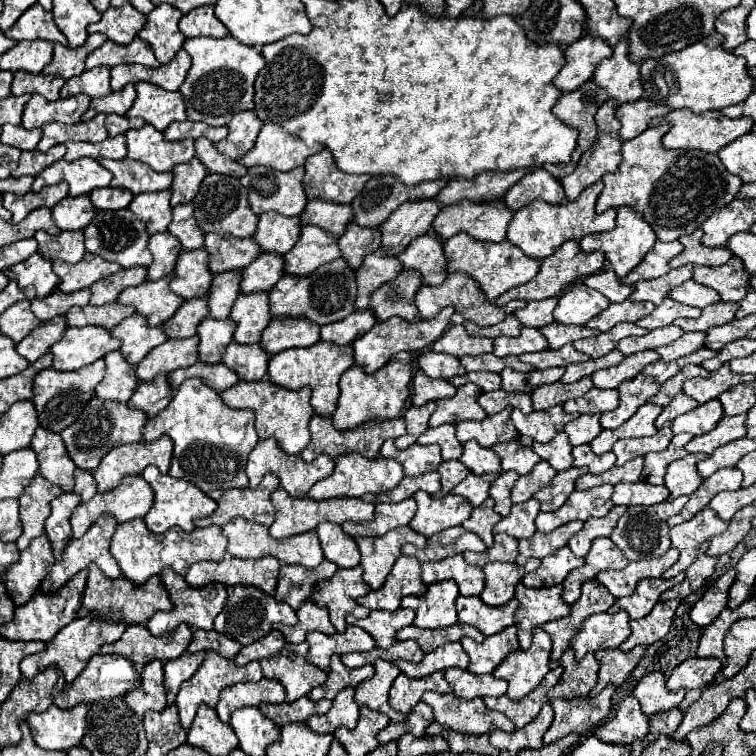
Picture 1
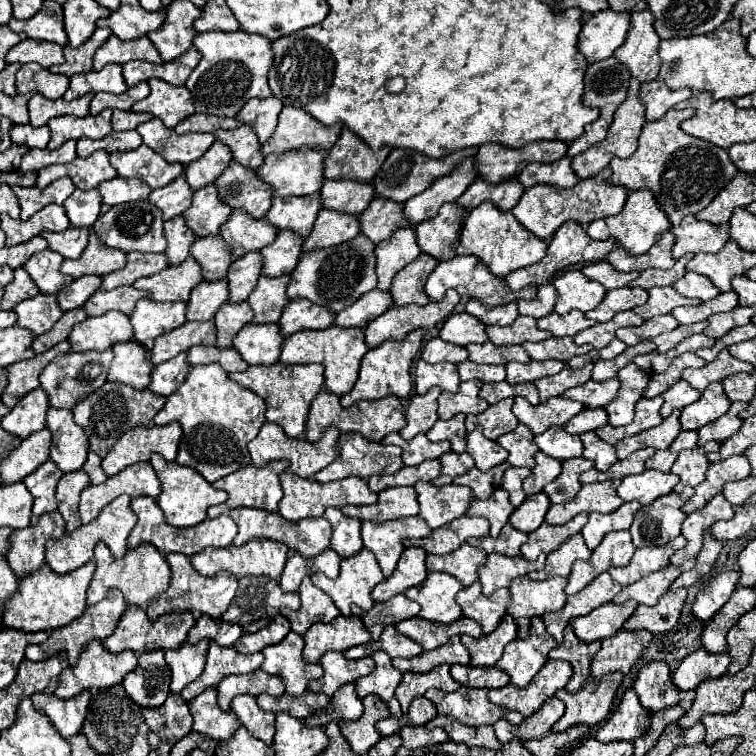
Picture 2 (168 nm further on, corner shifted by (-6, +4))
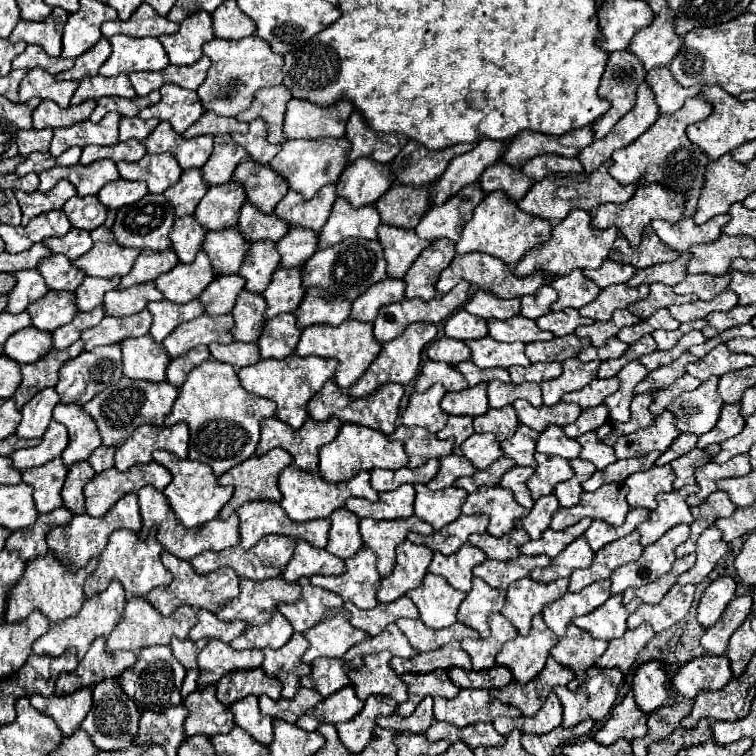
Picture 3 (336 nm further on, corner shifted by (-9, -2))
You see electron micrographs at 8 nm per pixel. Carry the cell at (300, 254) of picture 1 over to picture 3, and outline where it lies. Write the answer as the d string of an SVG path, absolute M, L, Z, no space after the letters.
M336 198L332 214L320 232L318 248L320 250L328 248L346 238L374 240L378 226L380 226L380 214L374 204L368 204L366 208L354 208L350 206L350 202Z

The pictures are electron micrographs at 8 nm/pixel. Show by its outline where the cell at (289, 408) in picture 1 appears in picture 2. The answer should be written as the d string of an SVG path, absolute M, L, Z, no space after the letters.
M275 362L271 366L249 366L245 372L229 374L231 380L241 384L243 388L261 396L267 404L265 418L271 424L281 426L291 438L299 438L305 432L307 414L315 394L323 390L323 366L309 364L309 366L285 366Z

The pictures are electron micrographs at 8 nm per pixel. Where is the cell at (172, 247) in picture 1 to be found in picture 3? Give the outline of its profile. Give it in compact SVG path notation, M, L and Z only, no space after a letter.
M194 216L178 218L172 228L172 248L178 254L180 262L192 262L196 252L202 248L202 240L208 230L202 230L202 224Z

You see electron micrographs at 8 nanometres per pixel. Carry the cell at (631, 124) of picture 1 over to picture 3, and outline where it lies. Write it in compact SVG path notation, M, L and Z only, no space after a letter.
M662 66L662 68L652 68L646 76L646 84L654 90L656 94L656 102L660 106L660 112L676 112L684 100L688 96L696 96L700 94L700 86L690 86L690 88L682 88L668 66Z

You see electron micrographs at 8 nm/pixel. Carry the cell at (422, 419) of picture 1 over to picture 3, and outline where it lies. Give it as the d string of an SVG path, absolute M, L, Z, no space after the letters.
M434 384L426 392L414 392L402 414L404 426L422 426L428 432L438 432L446 426L448 414L440 408L440 400L446 394L442 384Z

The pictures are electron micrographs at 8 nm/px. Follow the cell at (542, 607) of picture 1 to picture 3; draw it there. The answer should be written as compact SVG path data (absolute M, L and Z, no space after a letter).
M522 578L510 584L506 592L506 604L500 610L520 634L528 634L530 620L534 614L540 614L542 608L558 600L568 590L568 578L554 580L548 584L534 582L532 578Z

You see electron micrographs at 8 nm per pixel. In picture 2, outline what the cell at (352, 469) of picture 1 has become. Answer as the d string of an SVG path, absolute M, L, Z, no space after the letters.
M341 434L339 458L315 474L317 482L333 482L349 476L363 480L375 474L395 474L403 468L401 448L365 440L361 434Z

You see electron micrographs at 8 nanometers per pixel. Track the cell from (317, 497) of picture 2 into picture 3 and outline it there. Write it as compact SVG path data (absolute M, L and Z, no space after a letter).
M286 466L280 472L278 486L280 486L280 492L284 496L280 506L284 508L284 512L294 522L328 518L336 508L342 508L350 496L366 498L370 502L378 500L378 492L370 486L370 474L368 472L358 472L352 480L346 480L346 482L328 482L328 480L322 480L322 476L318 476L318 472L306 472L306 470L300 470L296 466Z

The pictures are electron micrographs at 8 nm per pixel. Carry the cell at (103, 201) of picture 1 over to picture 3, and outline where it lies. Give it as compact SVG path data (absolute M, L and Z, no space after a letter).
M118 178L110 184L106 184L100 192L98 192L98 200L106 206L106 208L122 208L126 204L134 204L138 202L144 194L148 192L146 182L130 182L124 178Z

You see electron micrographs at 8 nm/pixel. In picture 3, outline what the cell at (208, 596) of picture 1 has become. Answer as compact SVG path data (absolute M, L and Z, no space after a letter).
M162 552L162 564L172 572L174 580L170 582L170 586L162 586L162 588L154 588L152 592L148 592L146 600L164 616L170 616L180 604L188 604L192 606L194 610L210 610L210 612L216 612L216 608L220 604L224 604L226 600L230 598L236 598L238 596L238 576L232 568L224 568L224 570L216 570L216 572L210 572L210 574L196 574L194 568L190 566L190 562L186 560L180 560L176 556L172 556L170 552Z

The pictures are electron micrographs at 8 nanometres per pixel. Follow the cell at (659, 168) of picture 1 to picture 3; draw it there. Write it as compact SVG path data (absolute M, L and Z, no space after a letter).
M698 94L686 100L686 104L678 112L660 114L658 120L638 140L634 140L634 144L614 152L610 174L616 180L622 180L622 184L636 184L640 182L640 178L646 178L646 182L660 182L678 192L686 192L690 196L686 202L686 216L692 216L696 210L700 188L704 184L708 156L688 140L686 128L694 122L708 118L710 112L712 112L710 102L704 100L702 94Z

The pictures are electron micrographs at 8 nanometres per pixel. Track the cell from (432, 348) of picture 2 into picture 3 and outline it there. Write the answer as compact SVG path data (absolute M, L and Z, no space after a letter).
M440 338L434 340L428 348L428 358L436 362L446 362L446 364L460 364L470 360L470 348L462 340L450 340L450 338Z

